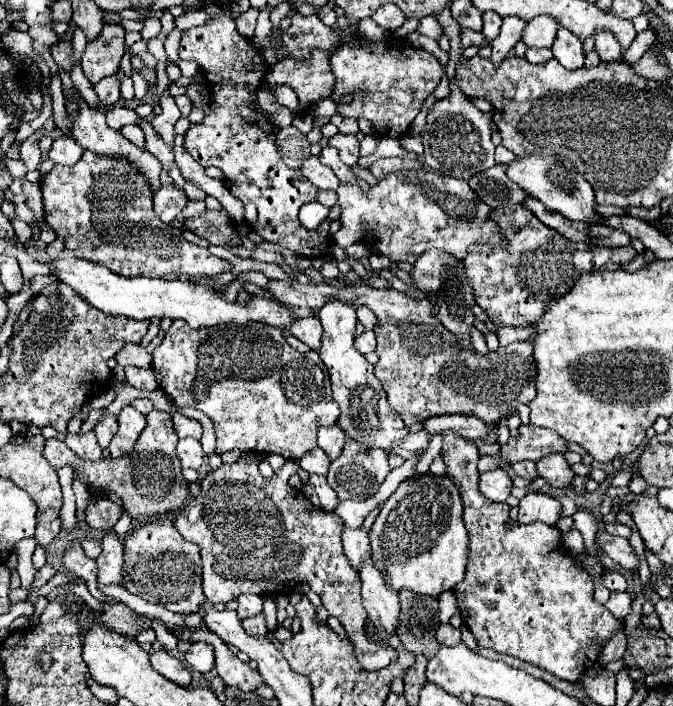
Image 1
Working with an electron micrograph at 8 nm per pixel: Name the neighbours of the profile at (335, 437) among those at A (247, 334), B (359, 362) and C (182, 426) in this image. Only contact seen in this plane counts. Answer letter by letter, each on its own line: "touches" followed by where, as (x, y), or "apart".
A: touches (321, 426)
B: touches (341, 429)
C: apart

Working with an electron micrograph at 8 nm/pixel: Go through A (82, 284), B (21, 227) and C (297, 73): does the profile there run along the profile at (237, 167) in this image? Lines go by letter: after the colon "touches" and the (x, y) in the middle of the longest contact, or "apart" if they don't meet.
A: apart
B: apart
C: touches (266, 74)

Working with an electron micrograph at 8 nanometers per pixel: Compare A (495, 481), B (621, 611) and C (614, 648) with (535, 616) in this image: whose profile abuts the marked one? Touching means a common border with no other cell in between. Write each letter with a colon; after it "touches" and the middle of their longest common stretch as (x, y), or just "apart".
A: touches (484, 495)
B: touches (611, 614)
C: touches (609, 638)

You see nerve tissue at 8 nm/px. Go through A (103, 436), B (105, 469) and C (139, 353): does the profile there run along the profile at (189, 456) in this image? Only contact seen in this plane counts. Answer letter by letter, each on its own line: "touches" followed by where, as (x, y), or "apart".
A: apart
B: touches (177, 455)
C: apart

